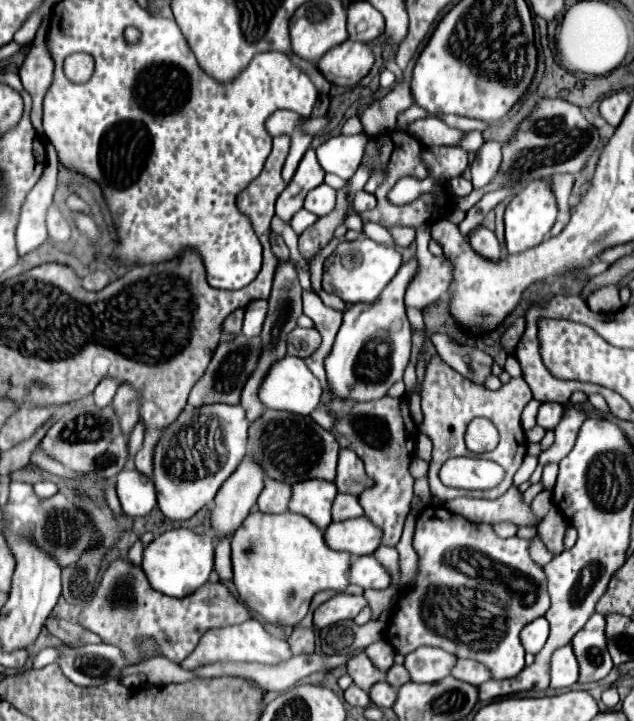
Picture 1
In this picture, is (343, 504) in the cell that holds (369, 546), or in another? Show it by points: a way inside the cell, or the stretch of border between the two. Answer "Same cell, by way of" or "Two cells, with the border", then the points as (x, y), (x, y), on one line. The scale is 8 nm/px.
Two cells, with the border (332, 522), (340, 522), (345, 521), (346, 519), (363, 517), (365, 514)

